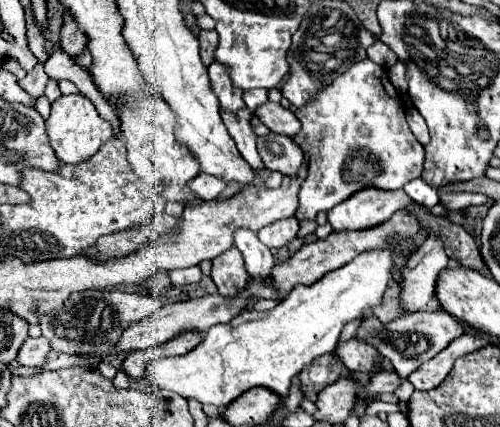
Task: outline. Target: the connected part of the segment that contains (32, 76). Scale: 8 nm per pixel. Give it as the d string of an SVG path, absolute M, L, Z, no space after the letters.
M39 62L31 72L27 72L27 76L23 80L19 80L19 84L31 92L31 96L43 96L43 90L49 82L49 76L45 74L45 64Z

